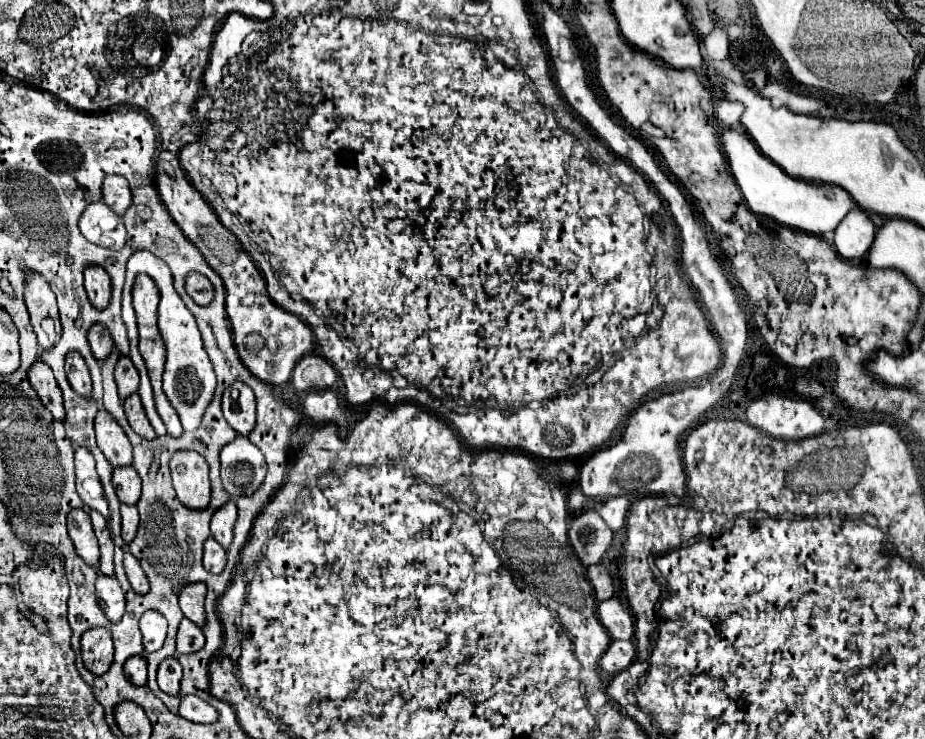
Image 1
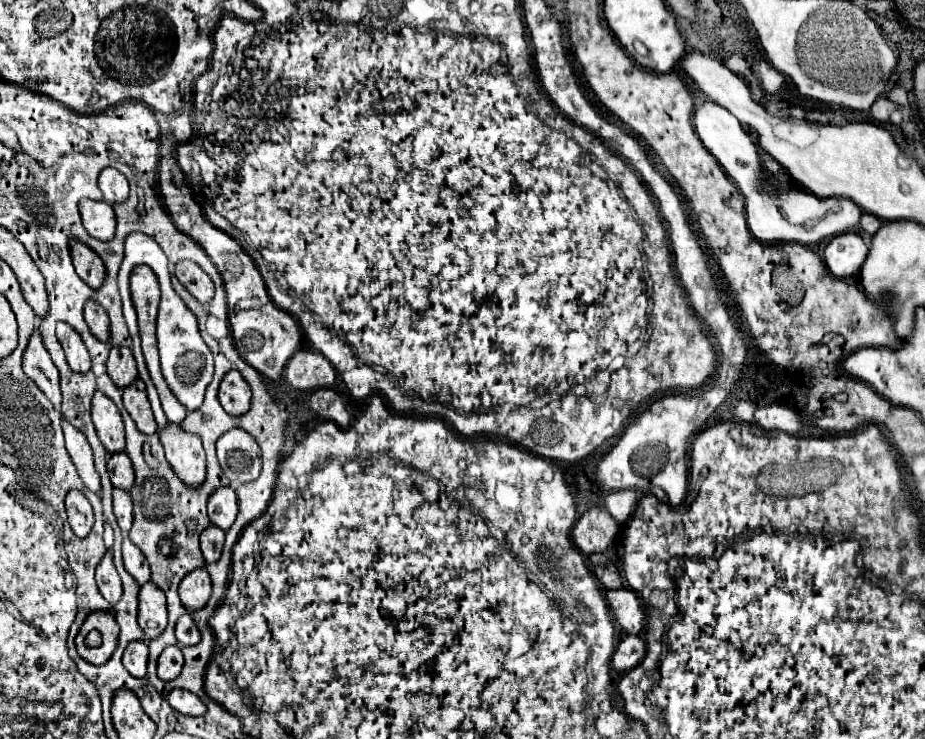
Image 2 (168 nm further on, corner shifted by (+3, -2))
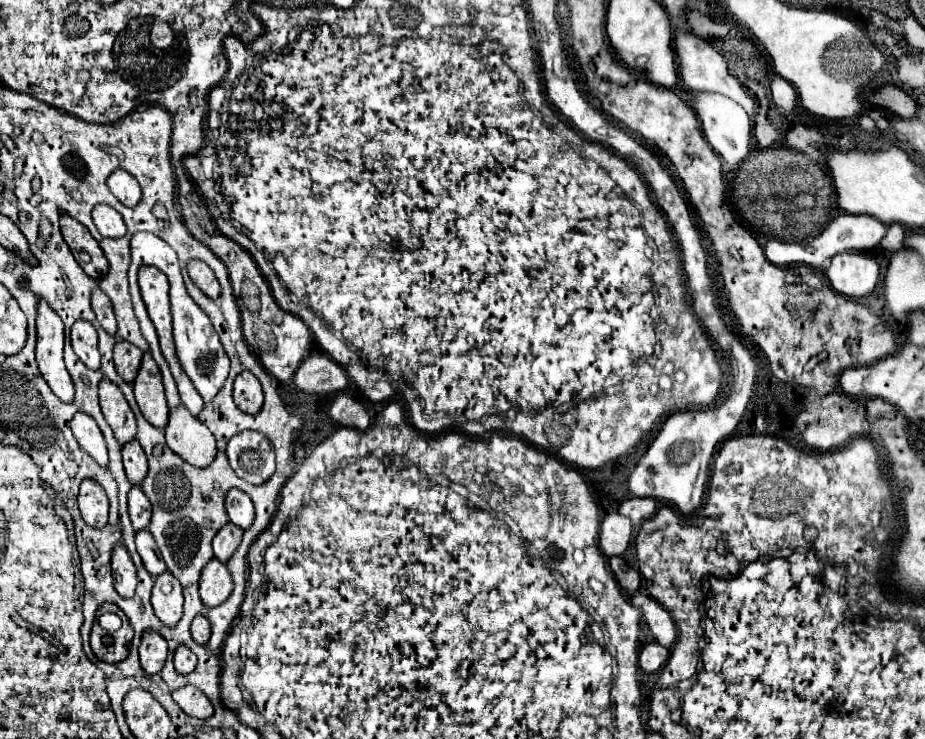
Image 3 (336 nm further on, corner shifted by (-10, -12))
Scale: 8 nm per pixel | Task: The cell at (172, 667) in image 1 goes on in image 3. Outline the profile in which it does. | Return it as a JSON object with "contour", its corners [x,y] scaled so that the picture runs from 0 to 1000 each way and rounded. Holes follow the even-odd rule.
{"contour":[[[194,874],[194,877],[189,880],[187,896],[189,896],[189,907],[200,915],[200,912],[206,912],[206,909],[211,907],[211,901],[213,901],[213,888],[211,888],[202,874]]]}

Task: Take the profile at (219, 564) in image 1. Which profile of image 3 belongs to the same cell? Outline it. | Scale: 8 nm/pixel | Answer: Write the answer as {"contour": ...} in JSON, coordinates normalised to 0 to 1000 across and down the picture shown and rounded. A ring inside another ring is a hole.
{"contour":[[[243,709],[235,725],[230,728],[230,747],[232,747],[232,755],[237,760],[248,760],[248,755],[254,750],[256,739],[261,736],[261,725],[263,725],[263,717],[254,709]]]}

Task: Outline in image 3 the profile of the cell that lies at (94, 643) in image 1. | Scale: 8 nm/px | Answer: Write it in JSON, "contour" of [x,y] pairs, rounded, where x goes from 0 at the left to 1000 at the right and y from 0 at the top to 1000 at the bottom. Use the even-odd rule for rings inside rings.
{"contour":[[[111,817],[107,825],[126,831],[133,839],[133,844],[131,844],[129,853],[118,858],[103,842],[101,853],[98,853],[98,880],[111,896],[118,896],[118,899],[133,896],[139,888],[139,871],[142,871],[142,863],[144,863],[142,844],[139,844],[137,834],[124,817]]]}

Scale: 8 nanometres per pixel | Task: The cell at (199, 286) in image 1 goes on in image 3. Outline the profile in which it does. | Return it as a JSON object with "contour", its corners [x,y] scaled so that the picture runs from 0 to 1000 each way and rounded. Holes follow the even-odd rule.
{"contour":[[[206,352],[202,357],[202,368],[204,368],[204,376],[209,379],[209,384],[222,398],[222,401],[228,401],[230,406],[237,403],[237,395],[239,395],[239,387],[230,371],[228,363],[224,363],[224,357],[215,355],[215,352]]]}

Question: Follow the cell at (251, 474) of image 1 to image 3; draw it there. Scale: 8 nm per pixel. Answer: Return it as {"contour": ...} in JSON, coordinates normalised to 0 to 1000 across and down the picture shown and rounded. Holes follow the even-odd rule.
{"contour":[[[265,582],[245,601],[248,628],[269,655],[284,655],[297,639],[297,612],[286,587]]]}

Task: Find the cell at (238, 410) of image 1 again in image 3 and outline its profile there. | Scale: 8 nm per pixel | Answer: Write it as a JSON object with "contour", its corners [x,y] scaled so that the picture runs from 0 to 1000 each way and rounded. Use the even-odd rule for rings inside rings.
{"contour":[[[261,503],[252,520],[252,539],[261,558],[278,560],[284,549],[284,528],[280,514],[271,503]]]}

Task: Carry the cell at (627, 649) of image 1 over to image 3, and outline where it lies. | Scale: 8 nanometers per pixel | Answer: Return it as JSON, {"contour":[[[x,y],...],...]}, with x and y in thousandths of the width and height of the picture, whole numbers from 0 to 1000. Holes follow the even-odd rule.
{"contour":[[[704,869],[691,885],[691,904],[699,912],[710,909],[721,896],[721,890],[723,890],[723,880],[710,869]]]}

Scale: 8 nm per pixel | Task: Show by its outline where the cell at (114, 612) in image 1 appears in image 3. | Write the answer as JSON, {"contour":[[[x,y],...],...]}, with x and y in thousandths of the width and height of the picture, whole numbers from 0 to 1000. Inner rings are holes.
{"contour":[[[129,736],[122,744],[122,755],[120,755],[120,771],[122,771],[122,782],[124,782],[124,798],[131,809],[142,809],[146,804],[146,793],[148,793],[148,779],[146,779],[146,766],[144,758],[137,747],[137,742],[133,736]]]}

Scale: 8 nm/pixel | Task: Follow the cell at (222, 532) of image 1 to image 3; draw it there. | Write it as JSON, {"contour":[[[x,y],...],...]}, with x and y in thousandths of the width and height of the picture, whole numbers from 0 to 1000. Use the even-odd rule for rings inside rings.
{"contour":[[[252,660],[245,666],[245,674],[243,674],[243,690],[245,690],[245,698],[248,698],[248,706],[256,709],[258,714],[267,717],[271,709],[274,709],[274,698],[276,698],[276,690],[274,690],[274,679],[271,674]]]}

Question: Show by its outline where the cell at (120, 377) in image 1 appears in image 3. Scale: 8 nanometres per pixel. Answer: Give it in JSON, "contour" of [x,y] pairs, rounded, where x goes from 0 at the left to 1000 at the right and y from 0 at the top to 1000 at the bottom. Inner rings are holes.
{"contour":[[[126,463],[124,474],[122,474],[122,490],[124,498],[129,503],[129,509],[142,520],[142,514],[146,514],[146,503],[150,503],[150,482],[155,482],[155,476],[139,465],[139,463]]]}

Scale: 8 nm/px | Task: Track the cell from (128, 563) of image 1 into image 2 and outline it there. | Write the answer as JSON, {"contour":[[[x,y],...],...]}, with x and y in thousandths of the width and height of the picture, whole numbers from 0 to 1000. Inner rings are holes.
{"contour":[[[138,723],[134,725],[132,750],[134,750],[134,766],[136,766],[136,771],[149,785],[149,790],[160,788],[162,785],[162,766],[158,760],[154,744],[138,728]]]}

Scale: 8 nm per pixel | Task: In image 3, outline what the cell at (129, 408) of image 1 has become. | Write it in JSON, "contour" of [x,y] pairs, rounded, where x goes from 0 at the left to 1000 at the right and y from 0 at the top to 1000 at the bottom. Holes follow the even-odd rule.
{"contour":[[[161,476],[155,479],[155,490],[152,490],[150,506],[144,517],[144,525],[146,525],[146,541],[148,541],[150,555],[157,563],[157,568],[161,568],[161,574],[168,579],[178,579],[183,552],[178,544],[174,503]]]}

